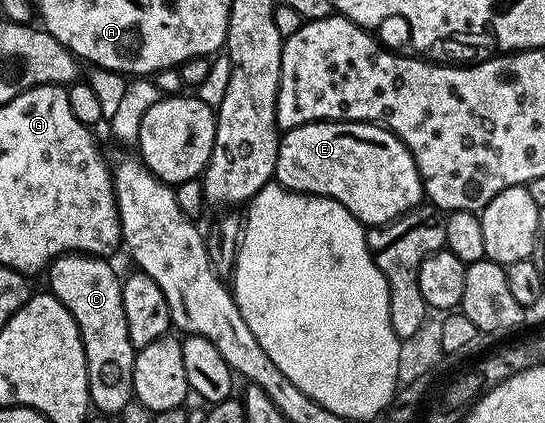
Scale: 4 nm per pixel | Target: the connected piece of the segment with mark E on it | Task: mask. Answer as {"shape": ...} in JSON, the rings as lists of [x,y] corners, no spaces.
{"shape":[[[312,121],[284,130],[280,138],[275,181],[283,189],[335,199],[335,203],[343,203],[343,207],[366,227],[384,227],[422,204],[425,188],[415,159],[409,148],[383,125],[375,125],[372,121]]]}

